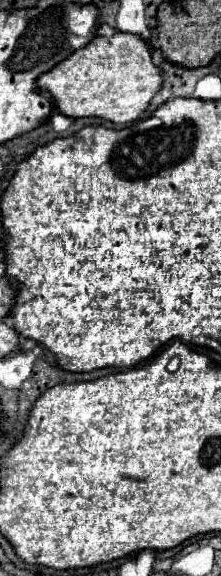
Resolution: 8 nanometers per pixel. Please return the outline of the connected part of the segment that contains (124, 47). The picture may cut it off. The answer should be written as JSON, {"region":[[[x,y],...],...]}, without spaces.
{"region":[[[117,32],[111,38],[97,36],[85,48],[75,50],[69,58],[59,62],[53,70],[41,74],[37,78],[37,86],[51,94],[51,98],[55,100],[55,106],[65,116],[71,116],[71,118],[85,118],[85,116],[87,118],[105,118],[105,120],[115,122],[115,124],[129,124],[129,122],[135,122],[135,120],[145,116],[145,112],[151,104],[151,98],[163,86],[163,70],[151,62],[151,52],[149,52],[149,46],[143,38]]]}

